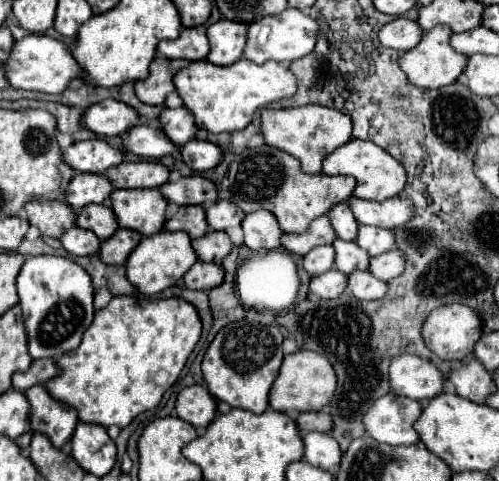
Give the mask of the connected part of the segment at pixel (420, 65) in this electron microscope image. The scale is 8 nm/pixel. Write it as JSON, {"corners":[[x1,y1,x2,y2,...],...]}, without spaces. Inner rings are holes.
{"corners":[[438,25,438,27,430,29,430,31,426,31,424,37,422,37,422,41,414,49,410,49,410,51,406,51,406,53,400,55,400,59,398,59,400,67,408,75,408,79,410,79,412,85,424,87,424,89,438,89,438,87,452,85,460,77,460,73,466,67,468,57,462,55,462,53,458,53,450,45,450,35,452,35,450,27]]}

